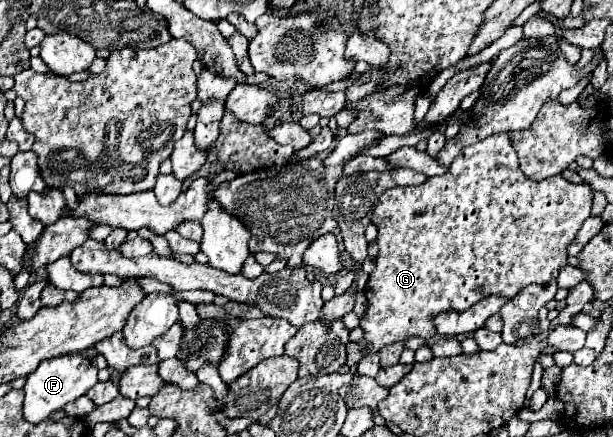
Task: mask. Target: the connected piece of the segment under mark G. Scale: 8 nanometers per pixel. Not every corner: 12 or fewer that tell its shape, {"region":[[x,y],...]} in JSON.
{"region":[[510,135],[392,187],[364,339],[546,285],[592,191],[530,181]]}

